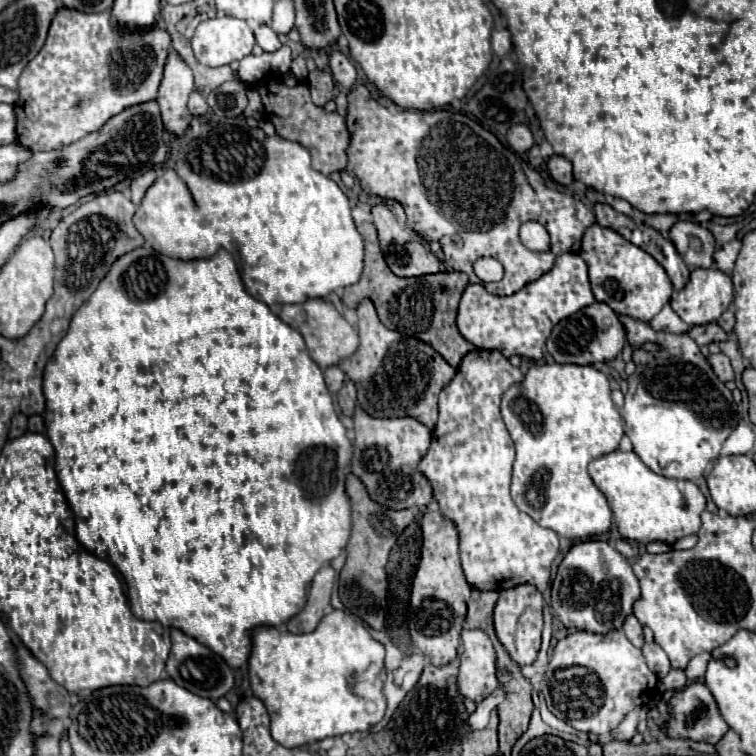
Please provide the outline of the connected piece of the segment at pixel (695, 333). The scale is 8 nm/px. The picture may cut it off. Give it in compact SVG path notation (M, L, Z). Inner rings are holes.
M716 321L706 323L706 325L690 327L688 335L690 335L698 345L708 345L708 343L712 343L712 341L724 341L724 339L726 339L726 331L722 331Z

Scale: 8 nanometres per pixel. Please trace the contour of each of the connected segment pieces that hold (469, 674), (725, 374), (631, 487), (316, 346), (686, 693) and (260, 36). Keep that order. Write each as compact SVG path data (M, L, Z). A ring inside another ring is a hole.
M464 629L460 635L460 671L458 671L458 693L474 703L486 699L496 687L496 653L492 641L484 631Z
M716 353L716 355L710 355L708 357L714 373L718 375L720 381L732 381L734 379L734 371L732 371L732 365L730 365L730 359L724 355L724 353Z
M622 419L622 429L624 429L624 435L618 443L618 449L602 457L596 457L588 465L588 473L594 485L604 493L604 497L610 503L614 523L620 535L628 541L648 545L652 541L674 543L686 535L698 533L700 513L706 507L706 499L702 491L694 485L694 481L668 479L650 471L632 450L634 445L630 437L626 435L624 419Z
M308 299L298 305L284 305L280 309L280 319L292 325L306 341L310 357L316 365L324 371L330 365L338 365L342 359L350 357L358 347L358 333L356 329L334 309L334 305L326 303L324 299Z
M694 681L686 685L684 691L676 693L670 701L670 711L672 711L672 719L668 723L668 735L672 739L694 739L694 741L706 741L716 745L724 737L724 733L730 729L722 719L710 689L702 681Z
M258 25L254 29L254 37L256 37L256 43L264 49L264 51L274 51L274 49L280 49L282 43L280 43L280 37L270 29L270 25Z

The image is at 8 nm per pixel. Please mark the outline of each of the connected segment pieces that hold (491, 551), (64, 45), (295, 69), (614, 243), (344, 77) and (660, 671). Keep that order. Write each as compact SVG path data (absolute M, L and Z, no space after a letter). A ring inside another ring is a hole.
M470 351L456 369L454 379L442 389L438 399L438 420L433 430L430 449L420 461L422 475L434 489L434 499L440 505L442 517L448 515L458 529L460 559L466 581L482 591L510 589L522 583L536 585L540 591L550 587L550 567L558 555L558 535L552 529L540 527L530 515L522 513L510 497L510 473L514 463L514 443L500 417L500 395L514 381L522 381L520 369L512 367L500 351ZM480 353L490 353L490 359L480 365Z
M60 9L50 25L44 47L20 75L20 109L16 109L18 141L32 151L54 151L78 141L94 129L100 129L122 109L156 99L168 49L170 35L160 27L150 29L150 33L114 33L110 25L110 11L78 13L74 9Z
M298 56L292 61L290 72L292 72L298 79L306 79L308 75L308 70L306 67L306 61L301 56Z
M598 223L584 231L580 257L588 265L588 277L594 299L610 305L618 315L628 315L638 321L650 321L670 301L672 283L662 265L644 249L626 241L614 229Z
M332 51L330 53L330 69L334 73L334 79L344 87L344 89L352 89L354 81L356 81L356 69L354 65L348 61L348 57L344 57L340 51Z
M644 643L642 653L644 653L644 657L646 657L648 667L650 667L658 677L664 677L664 675L670 671L670 661L668 661L668 657L666 657L666 653L662 651L660 645L656 645L656 643Z

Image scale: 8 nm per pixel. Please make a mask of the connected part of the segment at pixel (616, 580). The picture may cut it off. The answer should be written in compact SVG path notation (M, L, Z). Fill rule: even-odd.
M590 539L572 545L572 549L564 555L552 581L550 605L568 629L608 633L622 627L626 613L632 613L632 605L638 599L638 593L640 585L628 561L606 541Z

